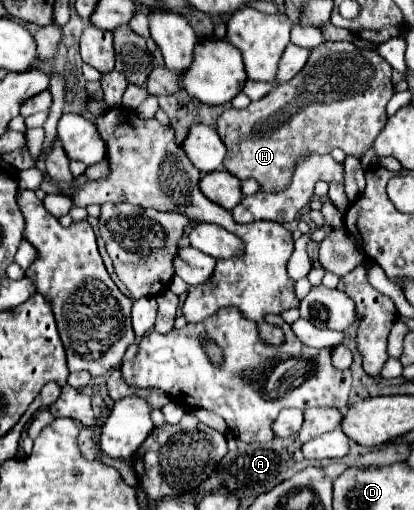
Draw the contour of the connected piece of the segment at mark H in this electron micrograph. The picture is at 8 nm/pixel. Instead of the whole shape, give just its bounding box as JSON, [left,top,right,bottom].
[216,42,392,190]

